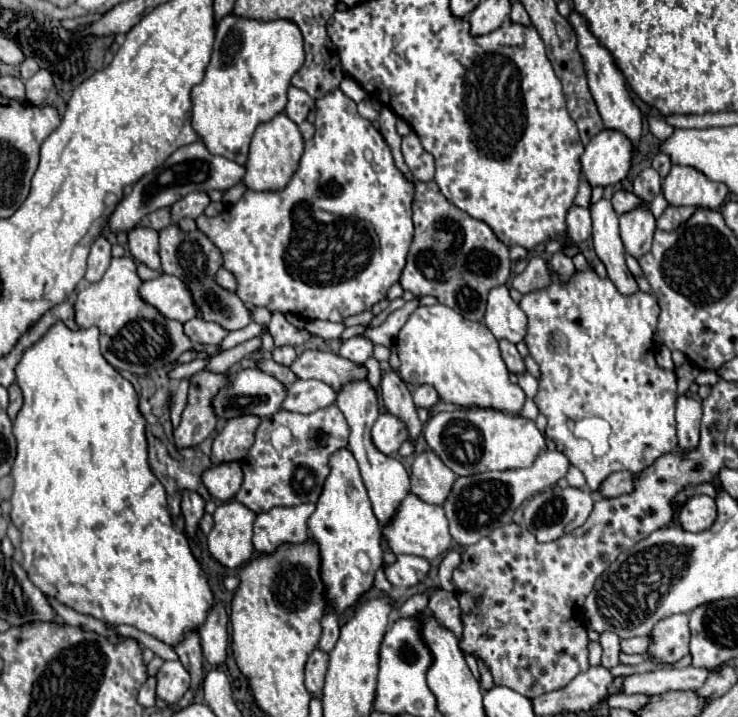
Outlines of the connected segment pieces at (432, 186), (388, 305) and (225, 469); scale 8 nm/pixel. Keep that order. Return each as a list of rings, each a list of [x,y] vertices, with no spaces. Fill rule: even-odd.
[[[417,181],[415,183],[415,199],[413,199],[413,223],[415,223],[415,237],[407,253],[407,265],[401,273],[401,287],[411,291],[415,297],[433,295],[439,303],[455,309],[459,315],[467,317],[469,321],[483,321],[487,293],[495,285],[507,283],[511,275],[511,261],[509,261],[509,247],[501,243],[491,227],[479,219],[473,219],[453,203],[449,203],[443,193],[439,191],[435,181]]]
[[[402,297],[396,298],[392,301],[383,299],[382,301],[375,304],[372,308],[374,315],[373,320],[370,322],[370,328],[377,327],[381,323],[385,322],[385,319],[393,312],[402,307],[405,301]]]
[[[237,461],[219,463],[219,465],[209,467],[203,473],[201,481],[203,481],[203,485],[207,487],[207,491],[211,493],[213,499],[229,501],[229,499],[235,497],[235,493],[239,491],[239,487],[243,483],[243,471],[241,471]]]

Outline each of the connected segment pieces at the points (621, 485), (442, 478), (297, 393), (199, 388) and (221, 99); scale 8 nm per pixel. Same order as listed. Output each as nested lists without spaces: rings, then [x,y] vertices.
[[[617,471],[611,473],[597,489],[597,495],[601,497],[617,497],[623,493],[631,493],[633,489],[633,475],[629,471]]]
[[[423,451],[415,457],[411,469],[411,491],[423,501],[441,505],[455,479],[457,475],[433,451]]]
[[[297,379],[289,387],[289,393],[283,401],[283,409],[295,413],[313,413],[333,403],[335,403],[335,391],[327,383],[317,379],[307,379],[307,381]]]
[[[203,369],[191,375],[187,405],[181,415],[181,423],[173,435],[175,445],[179,449],[195,447],[213,433],[217,425],[217,415],[211,403],[219,393],[219,389],[225,389],[225,387],[229,387],[227,373],[213,373]]]
[[[233,13],[225,15],[217,23],[217,37],[205,77],[199,85],[193,87],[193,125],[201,139],[207,141],[207,149],[221,157],[247,157],[255,127],[263,121],[273,119],[277,113],[285,109],[291,77],[303,67],[303,61],[303,35],[293,21],[257,21]]]

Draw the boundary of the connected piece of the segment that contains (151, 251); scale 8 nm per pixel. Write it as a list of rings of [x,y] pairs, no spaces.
[[[135,227],[127,233],[131,255],[151,269],[159,269],[159,233],[149,227]]]

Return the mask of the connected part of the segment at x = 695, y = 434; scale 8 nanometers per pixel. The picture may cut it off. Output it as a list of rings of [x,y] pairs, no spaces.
[[[677,397],[677,437],[681,449],[693,449],[699,443],[701,403],[693,397]]]

